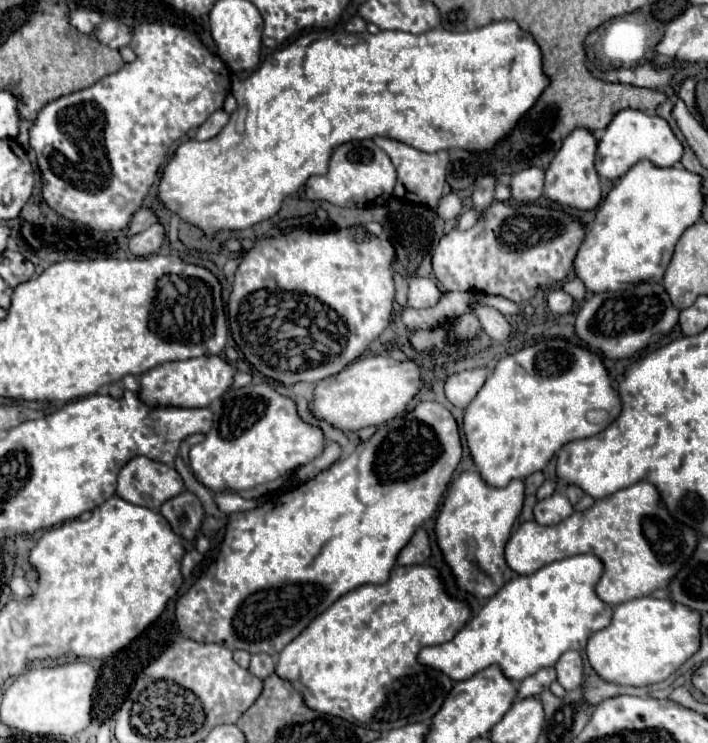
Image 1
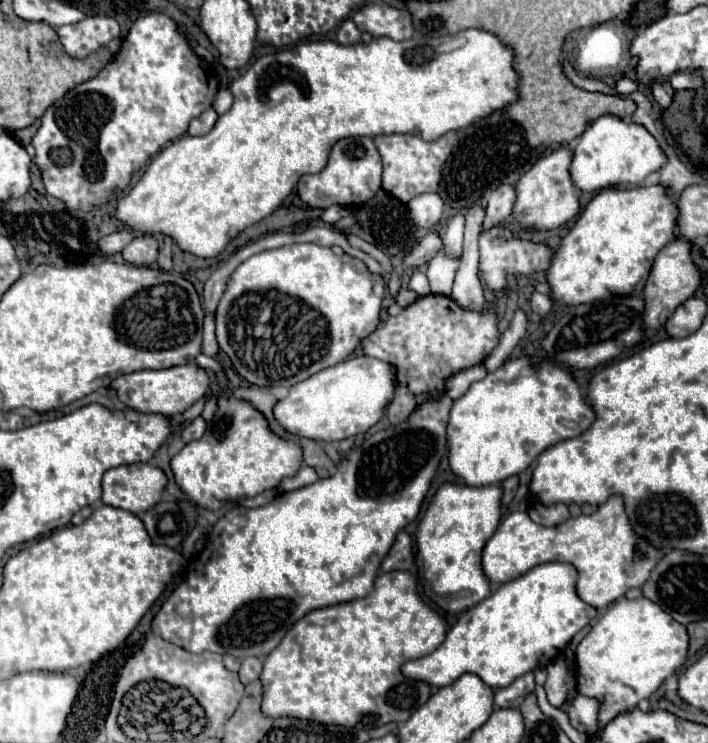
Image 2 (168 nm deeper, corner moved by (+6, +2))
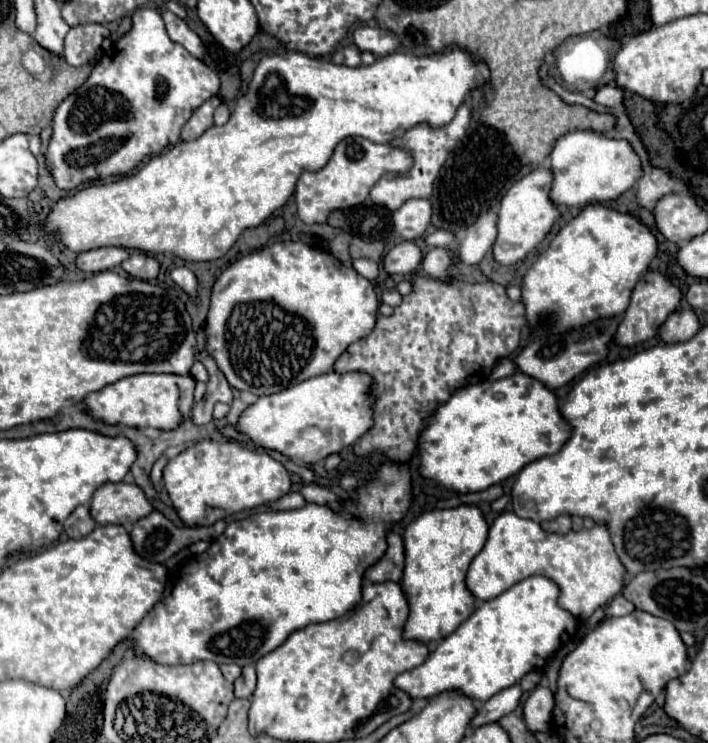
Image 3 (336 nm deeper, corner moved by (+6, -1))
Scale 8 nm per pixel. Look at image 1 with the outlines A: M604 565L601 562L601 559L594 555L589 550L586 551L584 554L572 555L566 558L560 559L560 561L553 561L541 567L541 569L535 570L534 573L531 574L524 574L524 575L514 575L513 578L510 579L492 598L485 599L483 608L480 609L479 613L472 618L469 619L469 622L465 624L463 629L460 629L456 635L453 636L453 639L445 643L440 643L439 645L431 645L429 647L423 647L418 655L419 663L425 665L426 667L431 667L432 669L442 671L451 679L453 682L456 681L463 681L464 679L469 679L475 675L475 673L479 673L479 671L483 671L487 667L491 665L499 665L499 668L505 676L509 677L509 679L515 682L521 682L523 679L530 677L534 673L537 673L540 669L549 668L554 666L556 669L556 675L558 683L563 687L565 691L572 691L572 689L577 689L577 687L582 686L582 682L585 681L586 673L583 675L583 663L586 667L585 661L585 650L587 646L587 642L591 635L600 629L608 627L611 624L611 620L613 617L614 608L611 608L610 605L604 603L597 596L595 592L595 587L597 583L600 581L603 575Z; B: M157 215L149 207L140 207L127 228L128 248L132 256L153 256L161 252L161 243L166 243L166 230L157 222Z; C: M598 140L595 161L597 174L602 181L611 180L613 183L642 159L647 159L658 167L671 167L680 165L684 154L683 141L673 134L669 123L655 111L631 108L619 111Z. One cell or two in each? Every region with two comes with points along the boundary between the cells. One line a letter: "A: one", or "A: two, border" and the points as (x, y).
A: two, border (583, 653), (576, 649), (569, 649), (556, 661), (555, 665)
B: two, border (156, 222), (142, 230), (128, 236)
C: one

